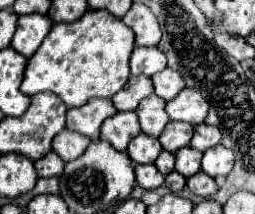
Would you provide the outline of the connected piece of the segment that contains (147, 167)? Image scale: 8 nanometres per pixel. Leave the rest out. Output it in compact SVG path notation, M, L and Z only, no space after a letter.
M136 164L134 172L136 172L138 186L142 186L144 190L160 188L164 184L164 176L156 170L154 164Z

